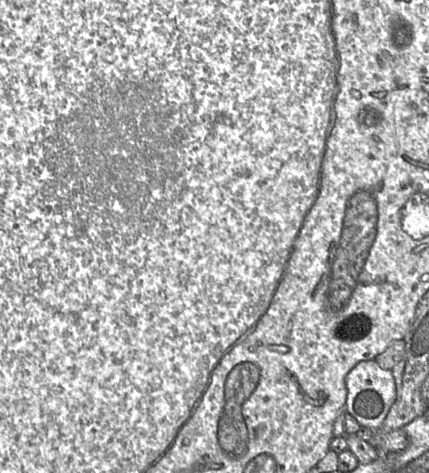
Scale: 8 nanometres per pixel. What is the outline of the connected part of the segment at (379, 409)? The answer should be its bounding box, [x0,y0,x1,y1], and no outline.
[345,360,396,429]

